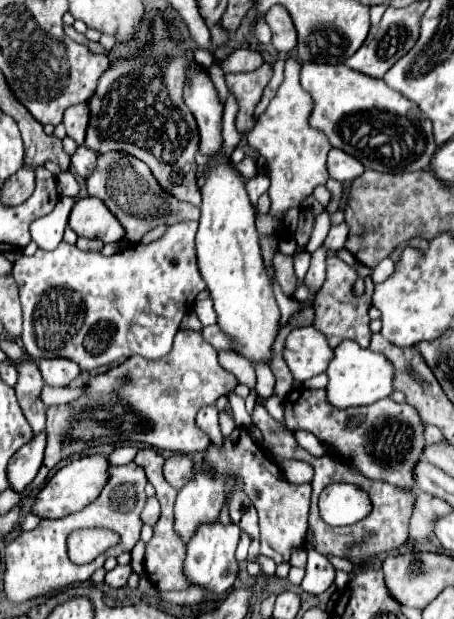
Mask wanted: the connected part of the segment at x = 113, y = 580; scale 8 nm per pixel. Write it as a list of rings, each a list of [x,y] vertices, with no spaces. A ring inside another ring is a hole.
[[[126,564],[126,566],[116,566],[114,570],[110,570],[110,572],[106,574],[104,582],[106,582],[110,588],[124,588],[130,574],[132,574],[130,564]]]

